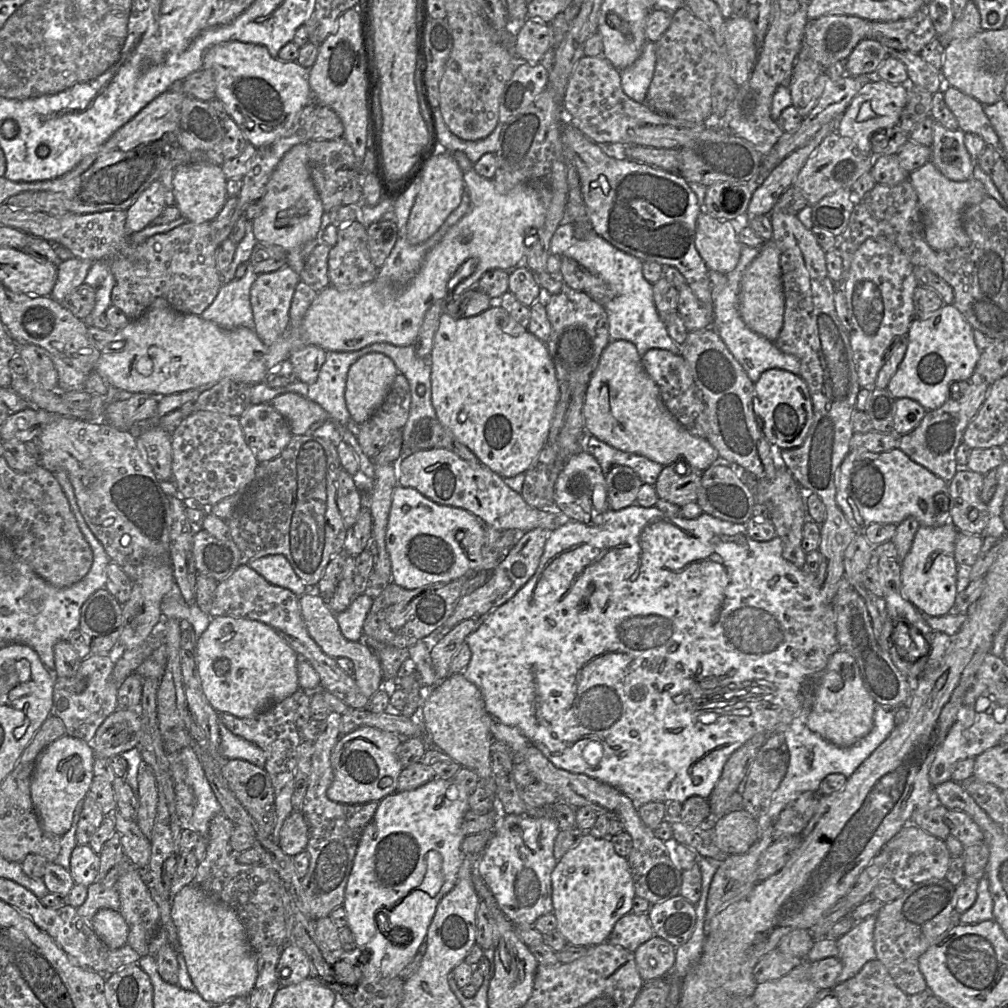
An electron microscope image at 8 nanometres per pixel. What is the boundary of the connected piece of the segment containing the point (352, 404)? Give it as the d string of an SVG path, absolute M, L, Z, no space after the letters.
M369 353L349 369L345 400L351 419L361 425L384 403L398 374L394 362L382 353Z

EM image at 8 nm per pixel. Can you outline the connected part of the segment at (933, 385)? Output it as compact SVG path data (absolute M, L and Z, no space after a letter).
M943 304L927 317L915 317L908 330L908 346L887 390L895 398L911 398L926 411L941 407L950 396L951 386L966 381L975 371L981 351L977 347L974 328L953 304Z

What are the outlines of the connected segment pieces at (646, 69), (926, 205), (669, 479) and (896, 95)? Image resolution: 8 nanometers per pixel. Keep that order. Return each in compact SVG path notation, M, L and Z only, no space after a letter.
M647 41L638 59L620 71L623 92L638 103L645 103L656 66L655 43Z
M931 161L911 172L908 179L918 196L927 243L935 250L968 247L971 240L963 228L961 215L967 205L979 203L989 196L983 184L974 177L965 181L950 180Z
M674 465L664 466L654 484L658 498L680 507L690 502L696 502L701 473L693 470L691 473L681 476L676 473Z
M871 76L871 81L865 84L853 98L848 108L839 118L836 130L842 137L850 138L862 153L872 153L871 138L878 131L891 128L898 122L907 102L907 87L910 83L891 84Z

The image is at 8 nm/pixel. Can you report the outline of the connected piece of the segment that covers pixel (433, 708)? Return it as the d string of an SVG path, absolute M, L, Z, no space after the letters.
M460 673L451 674L431 689L431 694L424 702L423 715L425 728L437 749L462 767L474 771L480 779L492 776L491 746L494 738L490 730L491 715L475 684Z

